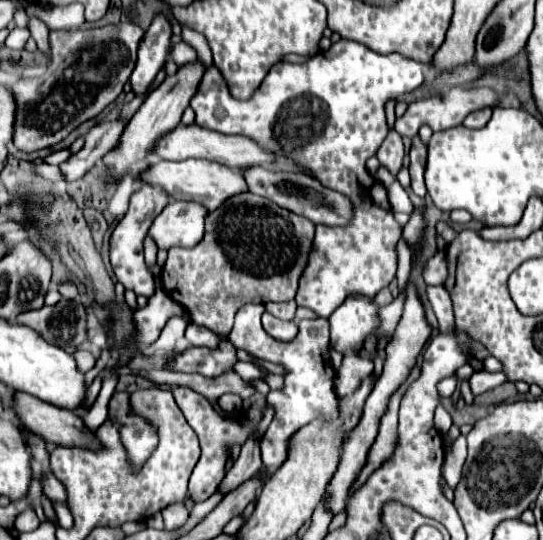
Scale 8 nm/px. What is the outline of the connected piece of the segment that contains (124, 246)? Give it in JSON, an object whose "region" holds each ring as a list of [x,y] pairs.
{"region":[[[143,183],[143,187],[137,193],[131,195],[129,211],[117,223],[117,227],[111,235],[111,265],[113,265],[113,271],[115,271],[117,279],[125,285],[125,289],[133,289],[135,295],[153,297],[155,291],[157,291],[155,289],[155,279],[147,271],[145,261],[143,261],[143,237],[145,237],[147,229],[151,227],[153,219],[161,213],[161,209],[167,203],[169,203],[169,195],[165,195],[165,191],[161,191],[161,187],[151,185],[151,183]]]}

